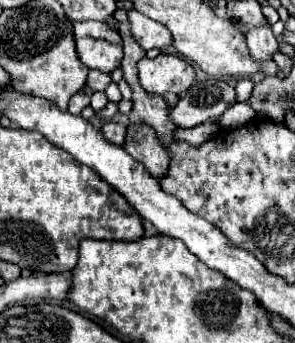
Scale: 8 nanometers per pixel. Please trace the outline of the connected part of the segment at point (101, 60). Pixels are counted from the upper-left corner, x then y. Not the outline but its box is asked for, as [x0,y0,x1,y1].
[74,22,122,74]

